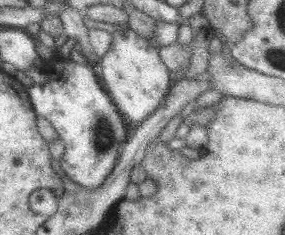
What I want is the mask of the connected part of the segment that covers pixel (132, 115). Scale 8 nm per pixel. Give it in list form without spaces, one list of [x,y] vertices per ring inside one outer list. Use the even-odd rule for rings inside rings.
[[[128,28],[111,32],[110,46],[97,58],[96,65],[101,68],[106,93],[130,128],[153,113],[165,101],[172,86],[172,73],[160,60],[158,48]]]

